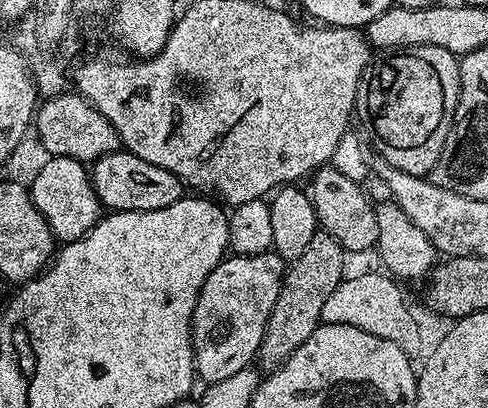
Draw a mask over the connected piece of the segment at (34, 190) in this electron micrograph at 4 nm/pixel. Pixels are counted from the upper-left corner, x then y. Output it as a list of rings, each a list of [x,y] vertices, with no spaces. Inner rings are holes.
[[[52,156],[36,174],[35,181],[29,187],[29,195],[35,209],[43,213],[47,225],[53,230],[54,240],[62,244],[82,239],[103,215],[101,202],[93,188],[90,168],[71,157]]]

